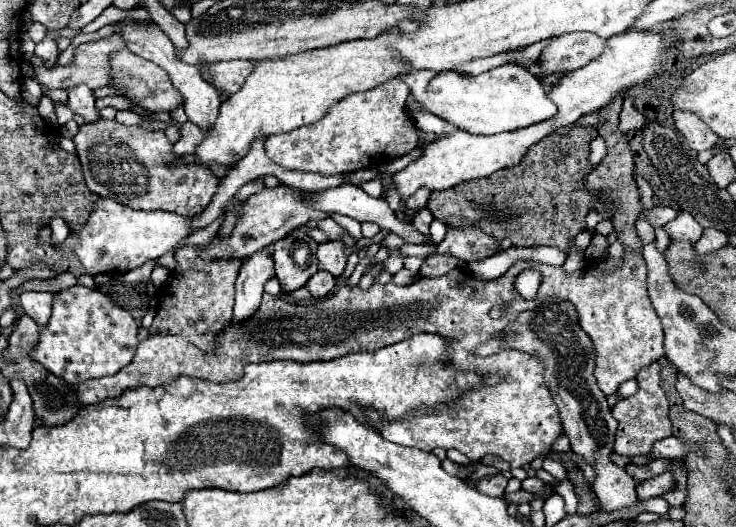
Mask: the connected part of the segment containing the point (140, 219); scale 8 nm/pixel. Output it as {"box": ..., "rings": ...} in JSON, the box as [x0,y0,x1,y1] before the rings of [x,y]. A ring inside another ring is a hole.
{"box":[73,198,193,276],"rings":[[[99,198],[89,220],[77,232],[79,242],[73,246],[73,254],[81,260],[87,274],[91,276],[113,270],[127,272],[139,268],[145,260],[155,260],[167,252],[175,252],[179,242],[191,234],[191,220],[193,218],[189,216],[171,212],[139,212],[111,198]]]}

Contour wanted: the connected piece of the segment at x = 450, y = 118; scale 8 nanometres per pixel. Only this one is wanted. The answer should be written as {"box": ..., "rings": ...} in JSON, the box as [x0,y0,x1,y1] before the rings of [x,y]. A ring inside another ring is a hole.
{"box":[403,64,555,134],"rings":[[[503,64],[479,76],[461,72],[435,74],[431,70],[411,72],[403,78],[411,96],[431,114],[471,134],[499,134],[519,130],[555,114],[555,104],[545,96],[539,78],[519,64]]]}

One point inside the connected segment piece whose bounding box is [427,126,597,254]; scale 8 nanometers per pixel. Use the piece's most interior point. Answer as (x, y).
(548, 190)

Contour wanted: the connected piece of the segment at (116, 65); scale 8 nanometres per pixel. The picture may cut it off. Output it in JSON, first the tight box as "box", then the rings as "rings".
{"box":[111,50,183,112],"rings":[[[117,50],[111,54],[111,84],[119,96],[131,100],[131,104],[141,106],[151,112],[171,112],[177,106],[183,104],[183,96],[175,86],[171,84],[171,78],[165,74],[163,68],[155,66],[153,62],[139,58],[137,54],[131,54],[129,50]]]}

